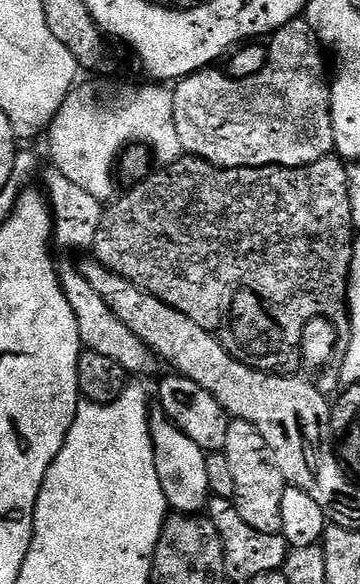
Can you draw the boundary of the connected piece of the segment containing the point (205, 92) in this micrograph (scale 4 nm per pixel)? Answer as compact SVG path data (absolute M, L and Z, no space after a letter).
M300 17L270 36L267 64L261 73L235 79L222 70L204 69L178 80L173 87L173 121L184 152L218 167L304 167L332 154L335 138L331 120L331 84L329 63L323 60L323 54L325 51L315 30L306 18Z

